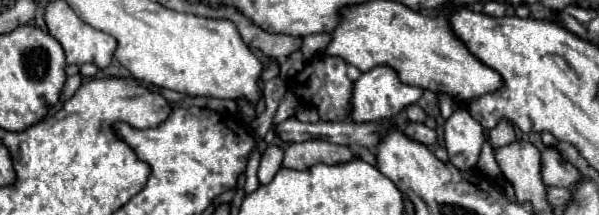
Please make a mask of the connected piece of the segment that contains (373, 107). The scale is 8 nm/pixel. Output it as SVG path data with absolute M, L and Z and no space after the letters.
M377 66L369 72L363 72L361 78L355 82L355 92L351 96L351 120L353 122L379 122L383 118L397 116L401 110L415 104L421 94L423 94L421 88L399 82L395 70Z

